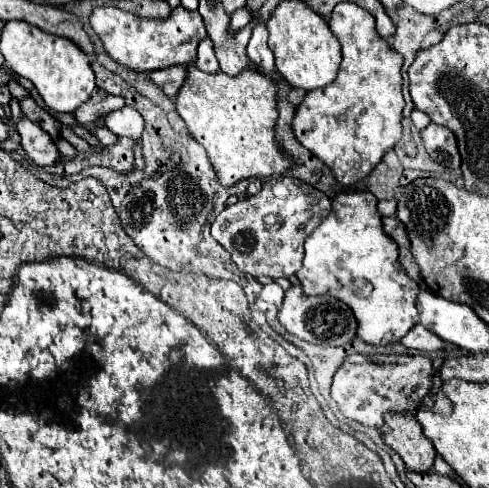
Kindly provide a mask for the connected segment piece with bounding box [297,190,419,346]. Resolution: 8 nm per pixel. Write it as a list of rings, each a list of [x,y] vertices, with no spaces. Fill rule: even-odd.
[[[343,190],[333,198],[331,214],[321,222],[321,226],[305,240],[303,266],[297,272],[303,292],[309,296],[331,294],[343,300],[357,318],[357,336],[369,344],[387,346],[399,342],[419,320],[417,320],[417,292],[419,284],[405,276],[405,268],[399,264],[397,242],[385,236],[381,228],[381,214],[377,210],[377,198],[367,190]]]

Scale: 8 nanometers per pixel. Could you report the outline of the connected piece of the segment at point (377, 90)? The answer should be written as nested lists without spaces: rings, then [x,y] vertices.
[[[341,2],[333,8],[329,28],[339,38],[343,50],[339,74],[333,84],[313,90],[305,96],[305,100],[297,106],[293,130],[299,142],[333,170],[341,186],[353,188],[355,182],[363,180],[381,162],[383,154],[401,140],[401,112],[405,106],[401,94],[403,56],[395,52],[385,38],[377,36],[373,16],[353,2]]]

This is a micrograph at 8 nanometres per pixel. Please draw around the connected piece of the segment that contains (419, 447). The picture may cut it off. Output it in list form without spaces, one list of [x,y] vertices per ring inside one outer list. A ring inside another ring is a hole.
[[[417,410],[385,416],[383,442],[393,448],[405,466],[413,472],[429,472],[435,460],[435,448],[429,438],[423,436],[423,428],[415,418]]]

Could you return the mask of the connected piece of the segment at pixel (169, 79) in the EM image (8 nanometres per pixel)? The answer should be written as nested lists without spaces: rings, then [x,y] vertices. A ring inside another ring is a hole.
[[[185,64],[183,66],[173,66],[173,68],[165,68],[165,70],[153,70],[149,76],[151,80],[163,88],[163,92],[169,98],[175,98],[181,84],[185,82]]]

